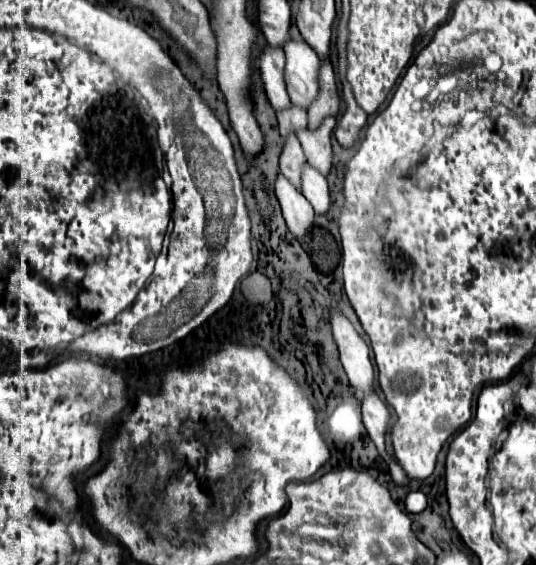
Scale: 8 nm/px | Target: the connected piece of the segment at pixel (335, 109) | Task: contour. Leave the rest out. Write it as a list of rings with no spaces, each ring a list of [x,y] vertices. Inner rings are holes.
[[[322,62],[320,66],[320,98],[312,102],[308,110],[308,126],[310,130],[316,130],[324,118],[338,116],[340,112],[340,96],[336,86],[336,74],[330,66],[330,62]]]

